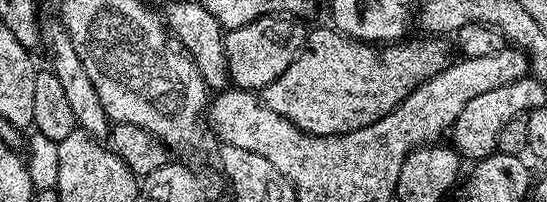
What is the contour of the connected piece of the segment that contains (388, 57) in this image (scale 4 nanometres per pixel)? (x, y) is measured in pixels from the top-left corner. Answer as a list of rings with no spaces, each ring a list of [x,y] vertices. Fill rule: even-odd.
[[[327,27],[328,29],[316,29],[307,34],[306,40],[304,42],[304,49],[296,56],[294,59],[294,63],[290,63],[290,67],[286,67],[286,71],[282,71],[282,75],[278,75],[278,79],[274,79],[274,83],[270,83],[265,87],[265,89],[262,90],[262,100],[265,105],[268,105],[270,107],[270,111],[278,111],[278,115],[282,115],[286,119],[290,119],[290,123],[294,123],[296,126],[298,126],[304,133],[312,133],[316,137],[329,137],[330,135],[336,135],[338,133],[349,133],[350,131],[358,131],[362,127],[366,127],[370,123],[374,123],[378,119],[382,119],[387,113],[390,111],[394,111],[394,107],[398,107],[398,103],[402,103],[402,99],[406,99],[406,95],[408,93],[411,93],[413,89],[416,88],[416,86],[422,84],[426,79],[430,79],[434,75],[438,75],[441,73],[443,69],[447,69],[450,64],[450,57],[442,57],[440,55],[440,51],[432,51],[432,45],[430,45],[430,51],[424,51],[424,43],[439,43],[441,41],[441,38],[436,35],[416,35],[413,39],[413,41],[408,41],[409,39],[401,39],[395,43],[388,43],[385,44],[383,47],[377,47],[375,44],[366,42],[366,41],[357,41],[351,37],[345,37],[343,33],[337,31],[335,28]]]

